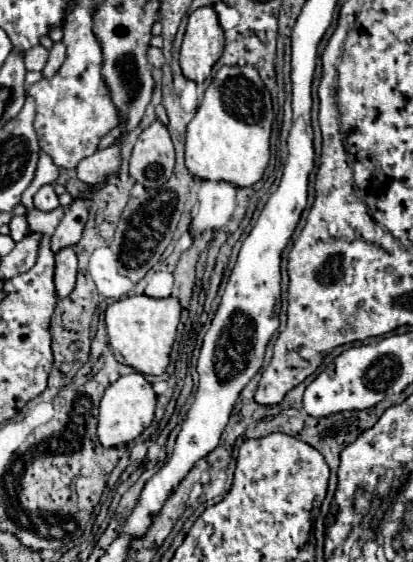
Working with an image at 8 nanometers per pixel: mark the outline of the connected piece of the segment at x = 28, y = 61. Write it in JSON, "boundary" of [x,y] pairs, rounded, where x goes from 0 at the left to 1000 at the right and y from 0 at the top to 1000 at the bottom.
{"boundary":[[[104,82],[75,85],[75,89],[61,96],[61,121],[65,121],[65,125],[90,125],[90,128],[99,128],[99,125],[109,121],[109,114],[114,114],[114,100],[119,100],[119,93],[114,93]]]}

